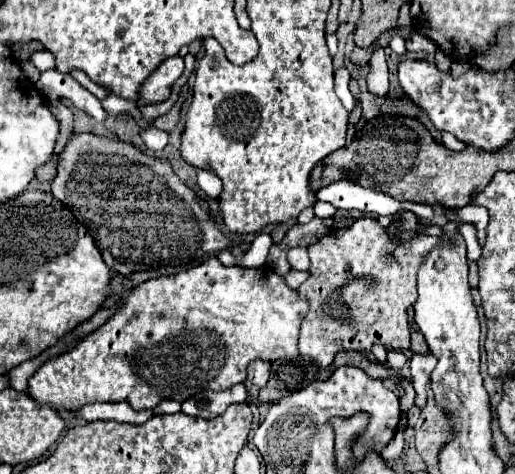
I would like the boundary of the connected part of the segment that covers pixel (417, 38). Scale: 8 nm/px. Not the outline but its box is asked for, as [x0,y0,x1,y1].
[407,32,437,56]

